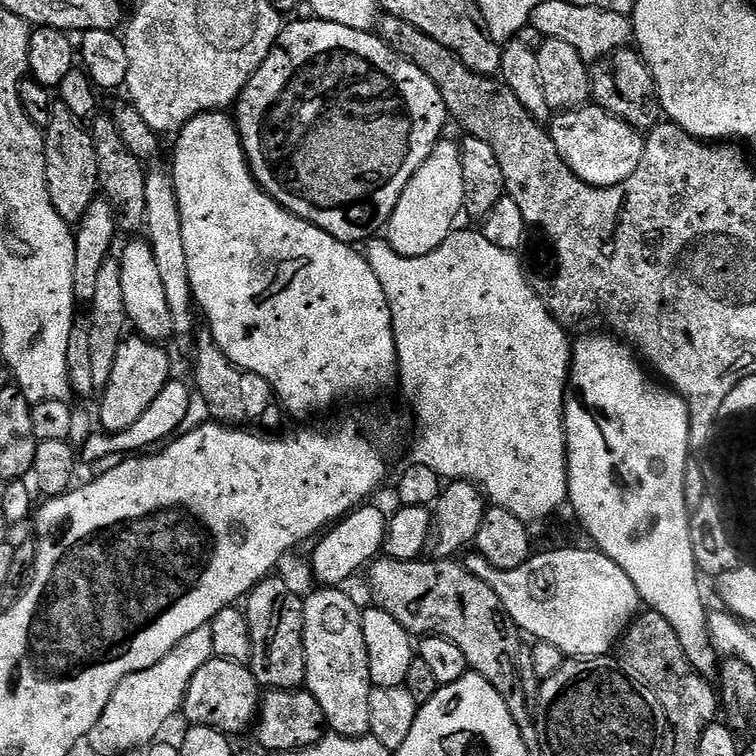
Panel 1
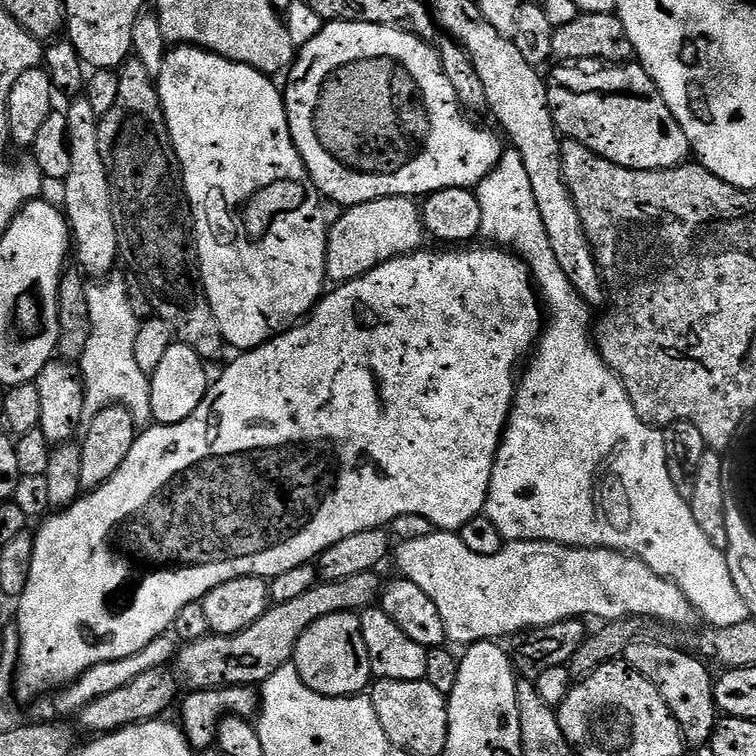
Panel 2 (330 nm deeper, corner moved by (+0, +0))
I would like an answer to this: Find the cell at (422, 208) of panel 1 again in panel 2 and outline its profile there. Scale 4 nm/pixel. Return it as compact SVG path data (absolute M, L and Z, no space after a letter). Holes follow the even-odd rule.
M387 196L381 200L345 207L342 218L328 230L327 279L339 286L348 280L357 280L362 274L394 258L417 251L423 245L420 243L426 240L420 210L421 205L407 196Z

